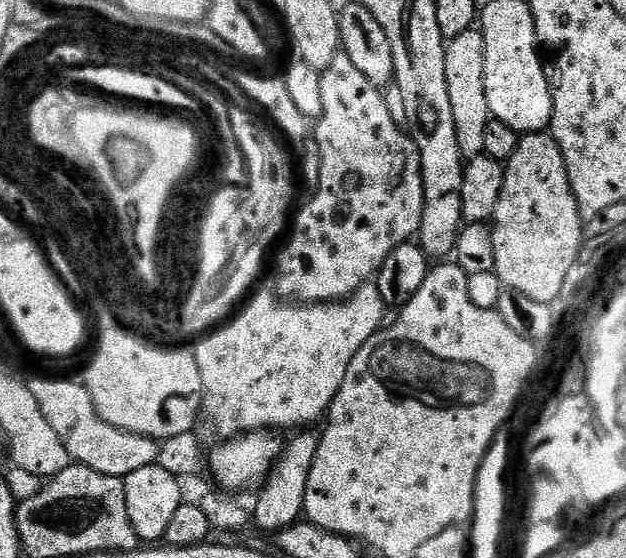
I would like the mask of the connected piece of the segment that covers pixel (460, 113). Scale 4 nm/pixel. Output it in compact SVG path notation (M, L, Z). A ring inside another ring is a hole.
M471 28L446 42L445 79L449 83L449 103L453 103L453 119L457 127L457 143L464 158L480 156L485 147L485 127L492 120L489 99L485 99L485 39L478 28Z

